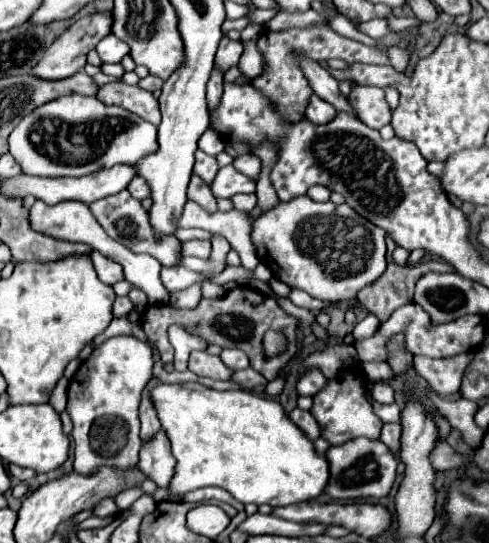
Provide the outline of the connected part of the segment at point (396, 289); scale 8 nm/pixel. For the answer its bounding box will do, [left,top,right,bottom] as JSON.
[358,260,454,322]

